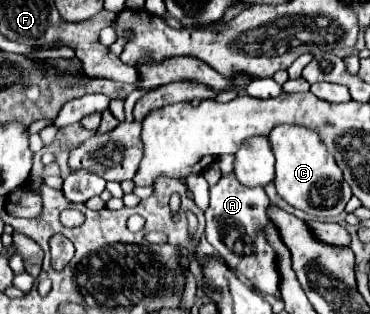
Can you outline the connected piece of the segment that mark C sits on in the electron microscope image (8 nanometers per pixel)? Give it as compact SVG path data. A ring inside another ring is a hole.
M278 125L276 129L272 129L268 139L276 157L274 185L278 195L292 207L312 215L314 219L328 221L340 215L346 203L350 201L352 191L350 185L344 181L336 161L330 157L328 149L320 141L320 137L314 131L300 125Z

